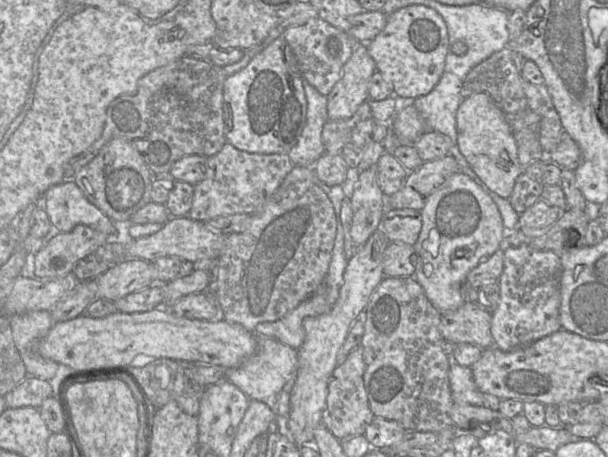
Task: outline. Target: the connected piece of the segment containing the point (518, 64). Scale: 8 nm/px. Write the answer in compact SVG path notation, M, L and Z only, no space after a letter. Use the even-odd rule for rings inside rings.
M504 47L471 69L461 88L463 99L475 93L487 93L504 112L517 144L518 160L522 167L545 158L539 141L540 123L544 115L554 108L545 84L534 85L522 77L525 60L518 52Z

